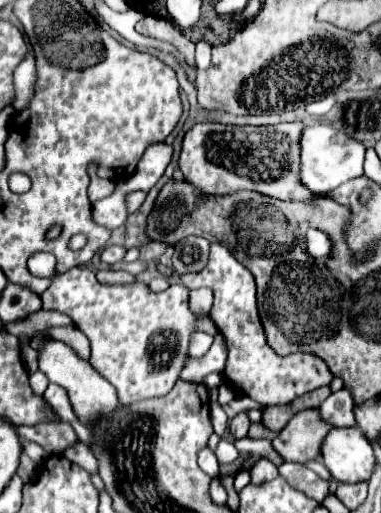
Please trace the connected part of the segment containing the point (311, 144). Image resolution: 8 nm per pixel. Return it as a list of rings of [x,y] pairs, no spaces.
[[[309,125],[303,129],[301,139],[301,153],[299,153],[299,181],[303,187],[307,187],[313,193],[329,193],[337,189],[341,183],[361,177],[363,175],[363,159],[365,159],[365,147],[347,137],[345,133],[339,133],[331,125]]]

